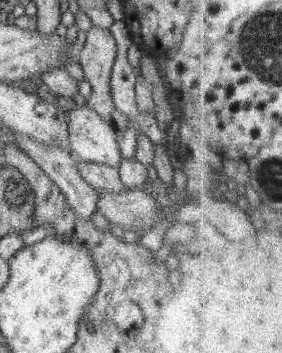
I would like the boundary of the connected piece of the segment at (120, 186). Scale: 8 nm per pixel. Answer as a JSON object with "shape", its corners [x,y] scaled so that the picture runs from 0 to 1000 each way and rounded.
{"shape":[[[273,456],[280,490],[340,541],[443,544],[443,521],[429,510],[418,476],[379,465]]]}

